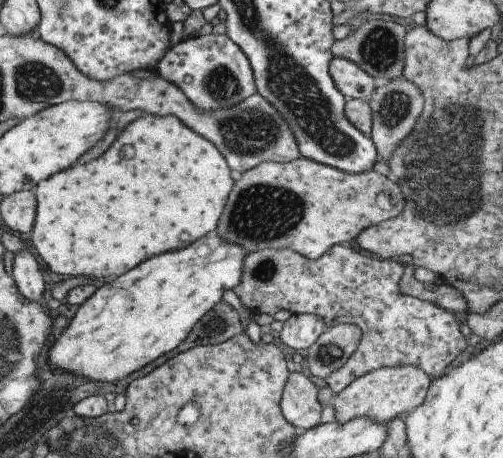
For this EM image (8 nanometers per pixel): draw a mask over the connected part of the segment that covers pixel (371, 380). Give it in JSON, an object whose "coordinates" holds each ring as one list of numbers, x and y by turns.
{"coordinates":[[398,365,398,367,378,367,374,371,368,371,354,381,348,383,343,391,333,397,330,404,334,409,334,421,336,423,347,423,356,417,368,417,376,423,385,423,394,417,408,415,416,407,419,407,425,397,430,385,430,377,414,365]]}

